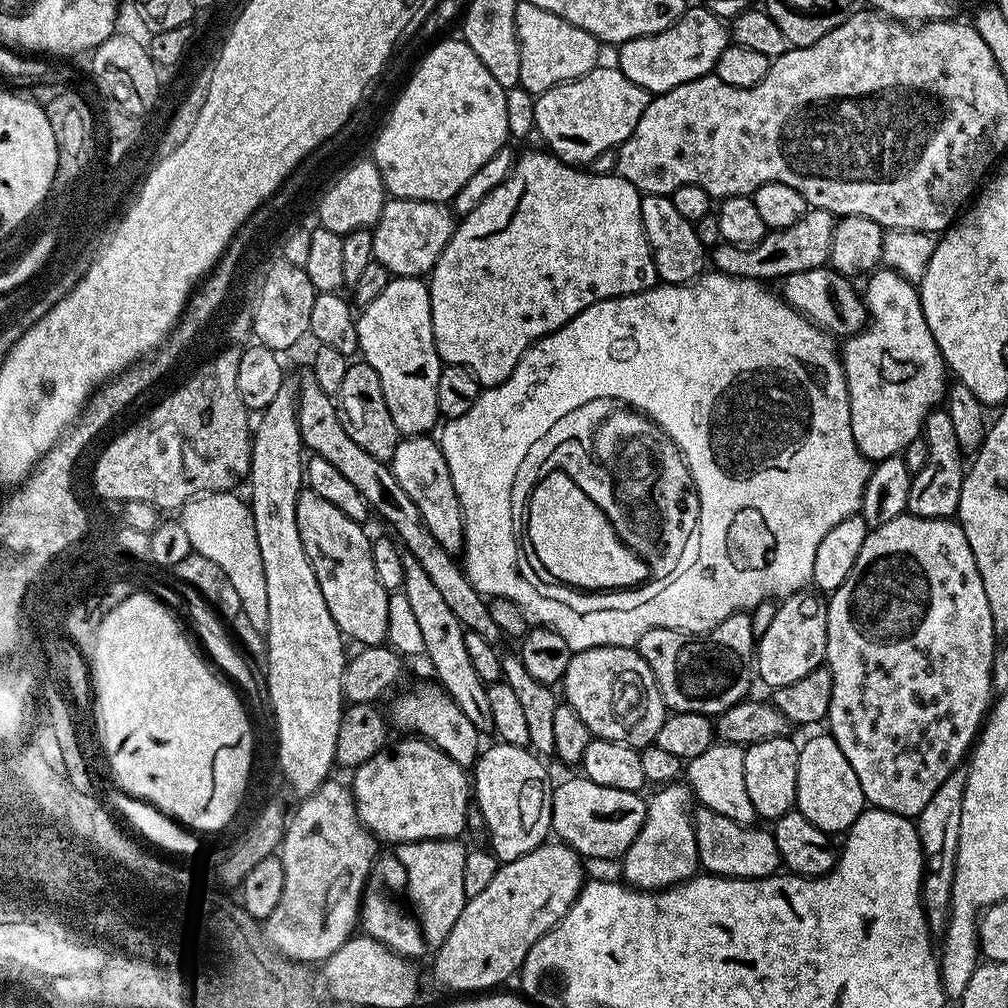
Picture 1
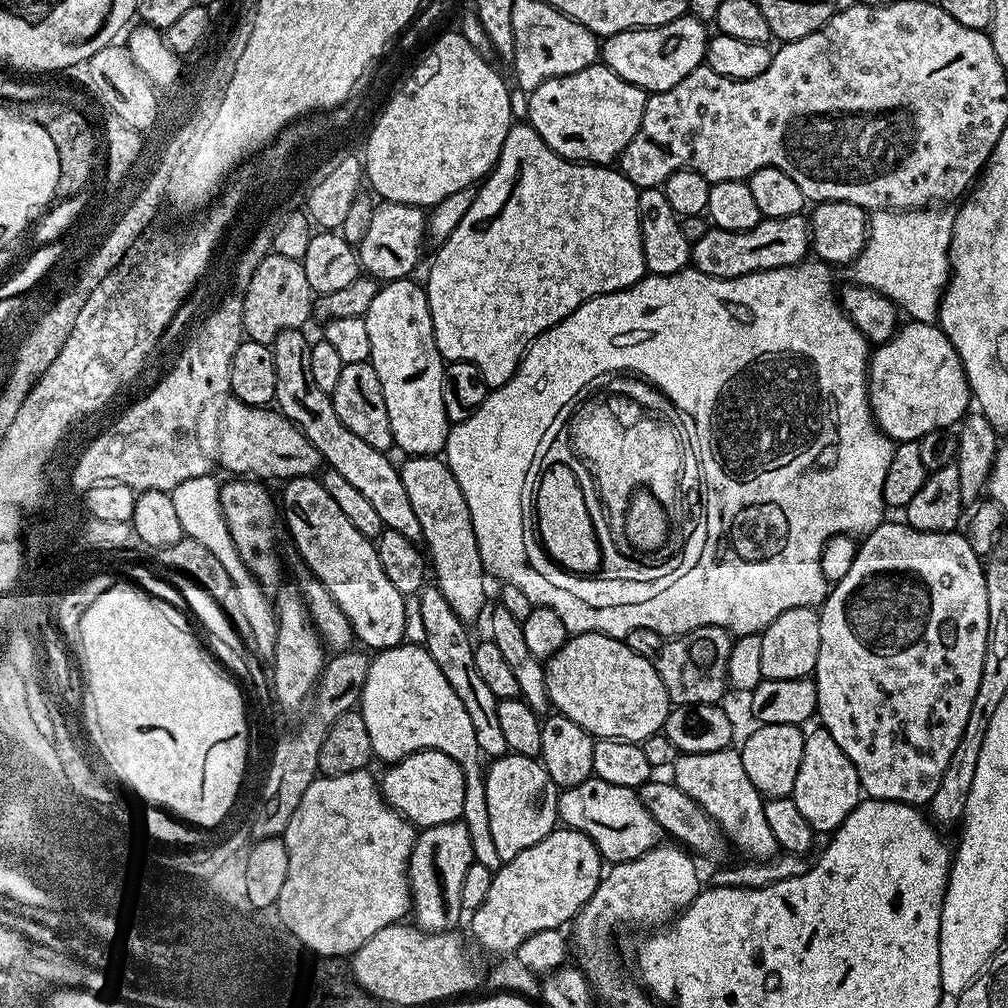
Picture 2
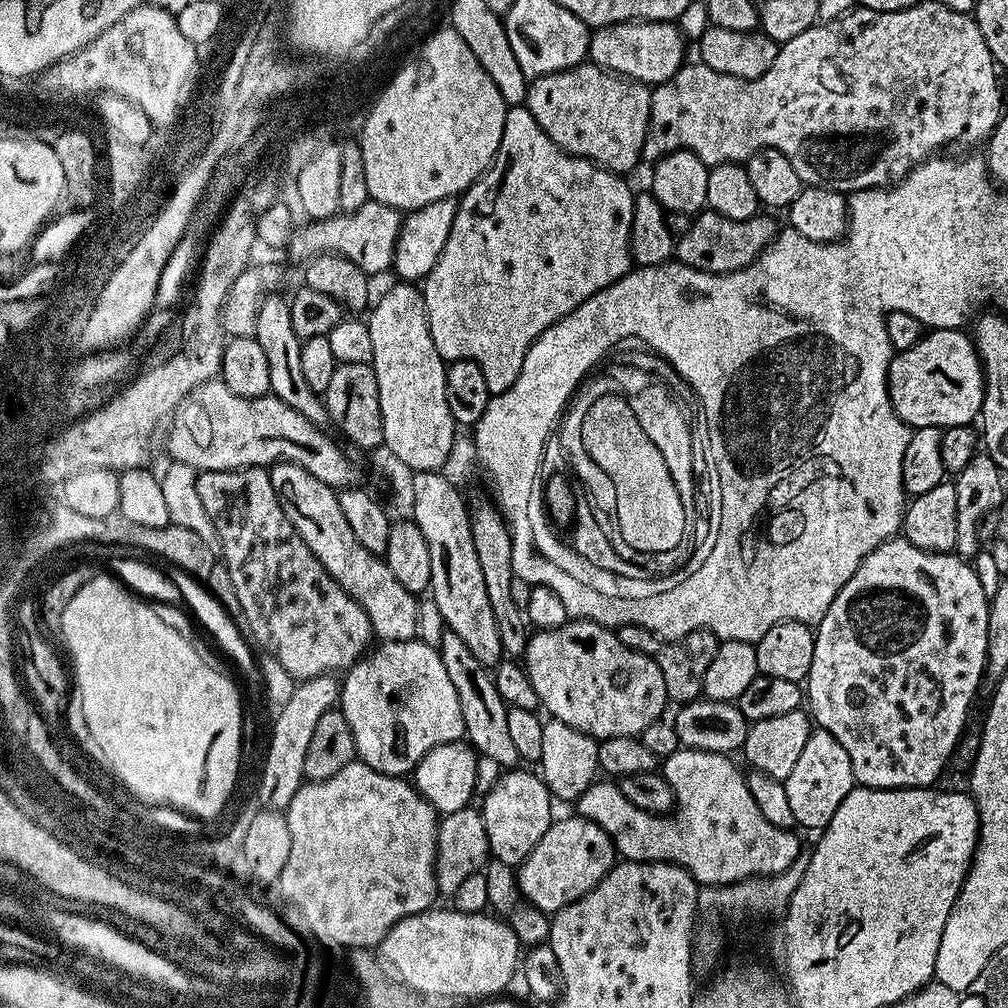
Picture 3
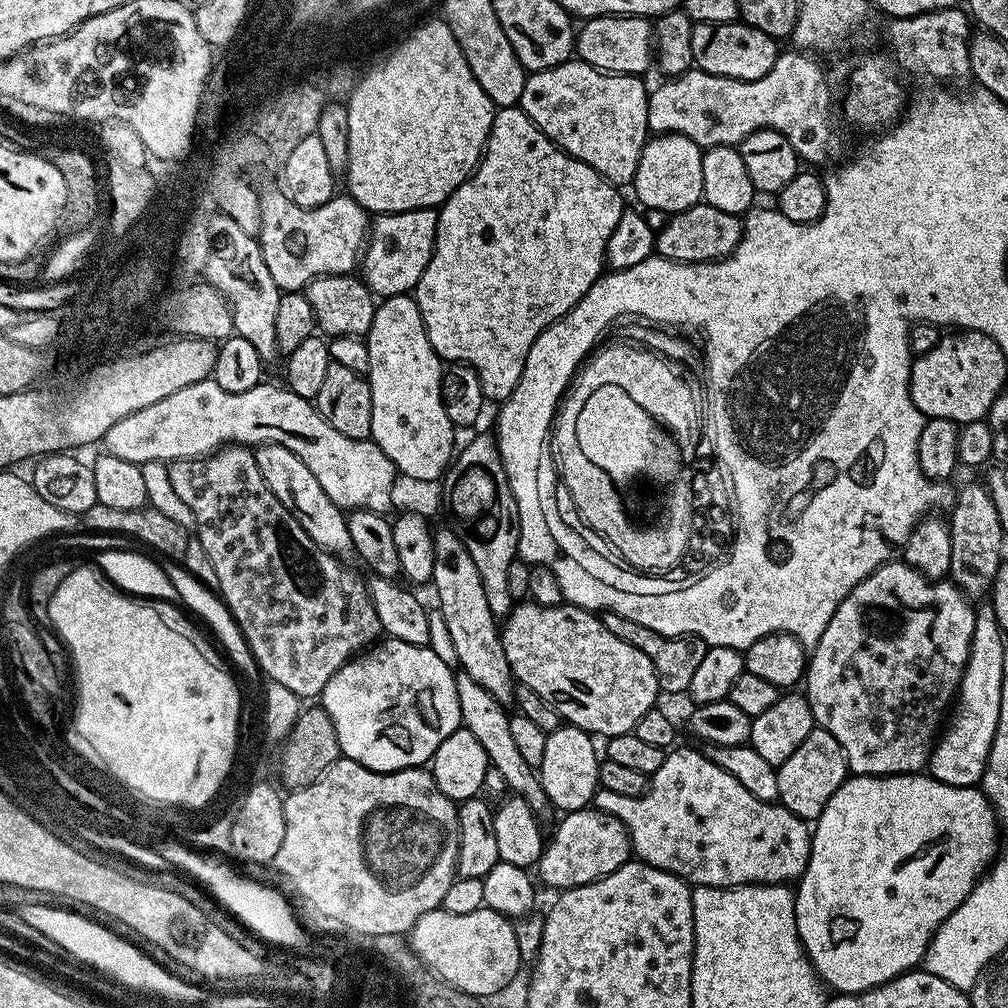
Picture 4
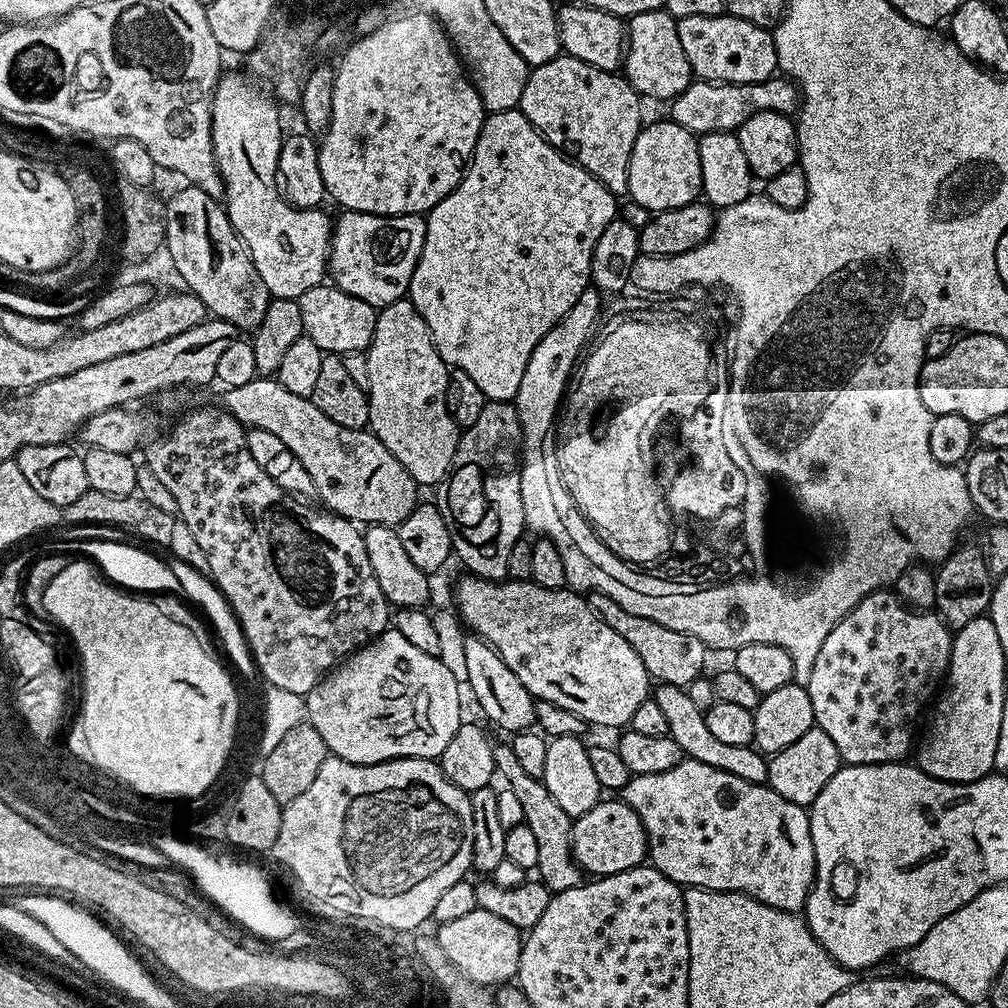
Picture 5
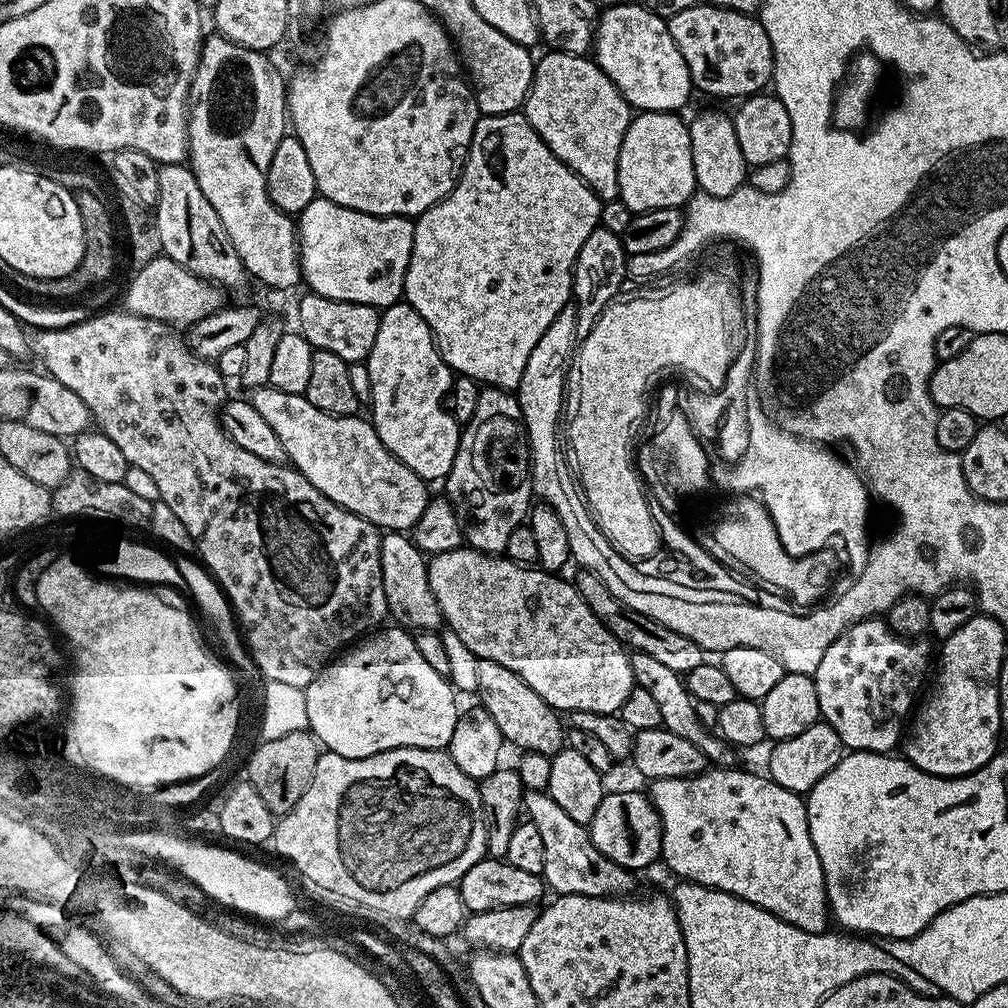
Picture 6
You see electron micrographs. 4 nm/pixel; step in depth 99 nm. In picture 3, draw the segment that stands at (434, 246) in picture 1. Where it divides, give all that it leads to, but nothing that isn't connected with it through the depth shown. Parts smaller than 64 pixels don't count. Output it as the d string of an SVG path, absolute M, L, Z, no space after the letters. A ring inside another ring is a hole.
M370 198L362 206L362 210L354 210L351 214L337 214L297 227L286 252L299 262L307 262L314 256L321 256L323 252L337 252L340 256L350 258L350 262L354 262L354 266L361 268L370 278L376 278L379 272L392 268L401 223L402 216L397 209Z

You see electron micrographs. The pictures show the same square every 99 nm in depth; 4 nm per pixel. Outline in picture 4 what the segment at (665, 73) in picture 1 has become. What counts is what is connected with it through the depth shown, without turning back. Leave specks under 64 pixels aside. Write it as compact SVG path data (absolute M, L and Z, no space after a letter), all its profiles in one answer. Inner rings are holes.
M589 16L576 32L574 52L600 72L644 74L654 64L654 24L642 16Z

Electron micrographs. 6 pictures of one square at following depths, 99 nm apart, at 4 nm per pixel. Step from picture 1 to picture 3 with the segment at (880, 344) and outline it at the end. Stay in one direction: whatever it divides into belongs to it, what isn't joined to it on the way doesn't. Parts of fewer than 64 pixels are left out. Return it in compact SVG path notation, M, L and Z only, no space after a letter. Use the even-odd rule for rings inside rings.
M938 328L929 331L921 340L914 346L910 346L910 350L902 350L896 352L892 357L890 366L888 367L888 397L894 406L896 416L904 424L907 424L909 429L915 430L925 428L926 426L934 426L941 430L953 428L954 426L962 426L963 424L972 424L980 415L980 407L984 401L984 367L980 364L980 355L976 352L976 346L971 335L967 336L967 331L958 328Z

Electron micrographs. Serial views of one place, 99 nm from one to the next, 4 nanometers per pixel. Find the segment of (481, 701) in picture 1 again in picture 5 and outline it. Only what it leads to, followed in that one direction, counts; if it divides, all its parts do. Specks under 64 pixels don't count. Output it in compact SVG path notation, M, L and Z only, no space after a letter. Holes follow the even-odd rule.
M497 743L493 747L492 753L494 754L497 773L501 777L504 775L504 780L509 784L512 794L520 806L520 812L524 815L521 816L523 823L527 824L531 832L534 833L534 839L538 842L538 862L536 863L535 871L538 873L539 879L548 887L548 891L553 894L578 886L582 882L582 869L572 856L573 817L568 816L566 810L562 810L562 806L558 806L558 802L554 802L554 798L550 798L550 790L546 790L541 777L531 776L526 774L526 770L522 770L522 765L518 762L518 757L514 754L511 743Z

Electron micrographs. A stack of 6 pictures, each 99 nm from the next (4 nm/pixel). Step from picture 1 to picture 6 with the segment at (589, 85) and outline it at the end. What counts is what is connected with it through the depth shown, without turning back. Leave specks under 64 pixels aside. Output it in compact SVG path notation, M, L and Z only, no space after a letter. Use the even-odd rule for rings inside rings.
M545 51L545 56L535 61L532 69L532 85L528 97L524 99L522 109L524 117L534 126L534 130L550 146L550 150L564 163L594 194L602 201L615 200L619 197L618 160L622 154L622 140L626 138L626 130L630 126L634 112L622 98L618 86L610 82L610 78L597 66L595 59L587 55L575 56L569 52Z

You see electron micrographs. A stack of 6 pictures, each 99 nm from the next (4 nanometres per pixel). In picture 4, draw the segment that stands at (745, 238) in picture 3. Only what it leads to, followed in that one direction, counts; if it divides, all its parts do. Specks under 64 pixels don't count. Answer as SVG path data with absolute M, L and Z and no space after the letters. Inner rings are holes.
M701 202L670 215L665 228L656 233L655 255L679 264L706 264L709 260L722 260L732 255L743 233L744 221L740 216L726 214L726 210L714 210L714 206Z

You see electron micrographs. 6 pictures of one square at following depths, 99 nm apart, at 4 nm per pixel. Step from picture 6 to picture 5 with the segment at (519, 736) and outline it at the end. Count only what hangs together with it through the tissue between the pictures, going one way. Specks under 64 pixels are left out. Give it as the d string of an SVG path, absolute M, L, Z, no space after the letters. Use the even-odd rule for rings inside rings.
M475 634L465 635L466 663L469 674L466 688L476 695L476 700L480 703L480 708L484 711L484 716L492 724L497 724L502 731L507 734L517 732L527 732L537 723L538 707L537 701L518 682L518 674L506 666L506 662L495 652L490 645Z

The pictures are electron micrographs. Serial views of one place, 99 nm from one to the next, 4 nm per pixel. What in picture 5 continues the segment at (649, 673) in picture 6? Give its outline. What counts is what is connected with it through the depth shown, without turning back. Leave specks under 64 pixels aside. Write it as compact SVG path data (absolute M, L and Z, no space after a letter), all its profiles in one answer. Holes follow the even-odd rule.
M657 683L654 688L654 699L658 707L664 711L668 735L678 742L685 757L698 762L706 762L706 766L714 766L718 770L726 770L726 774L734 774L738 778L746 778L746 782L755 784L768 783L768 760L765 753L752 746L726 746L726 742L718 742L714 734L710 734L704 717L705 709L696 705L688 688L679 688L673 684Z

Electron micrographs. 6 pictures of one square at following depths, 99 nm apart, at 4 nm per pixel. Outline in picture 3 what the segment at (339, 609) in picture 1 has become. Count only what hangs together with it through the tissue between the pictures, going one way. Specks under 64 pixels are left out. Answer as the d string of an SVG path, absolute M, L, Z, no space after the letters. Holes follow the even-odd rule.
M277 462L271 465L270 475L274 494L278 494L278 502L286 514L286 518L290 518L290 526L294 526L294 530L302 538L302 542L306 542L306 546L310 546L310 550L316 555L318 562L322 562L322 566L328 571L330 578L334 578L334 582L338 582L338 586L342 586L342 590L346 590L346 594L353 596L358 602L358 606L362 606L362 610L366 610L366 618L370 618L373 633L384 642L417 639L419 630L417 597L410 590L406 590L406 586L399 584L398 578L394 578L394 573L384 559L374 555L370 550L366 550L366 546L362 546L362 542L358 542L358 538L354 538L354 530L350 530L349 524L346 523L346 517L342 514L337 489L326 486L326 482L318 482L318 478L314 478L314 474L310 474L310 470L302 470L302 466L297 464Z

